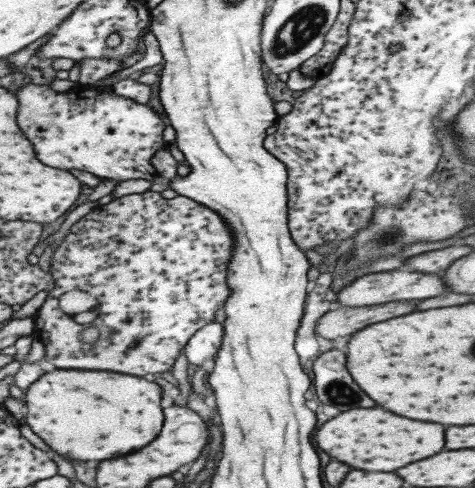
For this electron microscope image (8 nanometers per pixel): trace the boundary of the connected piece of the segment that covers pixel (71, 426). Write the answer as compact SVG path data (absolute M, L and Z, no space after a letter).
M55 370L25 392L26 424L52 450L73 460L113 460L149 446L163 430L163 390L153 381L117 372Z

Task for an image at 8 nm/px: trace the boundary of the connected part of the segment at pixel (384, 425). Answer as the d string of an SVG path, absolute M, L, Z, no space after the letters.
M353 408L327 420L315 432L315 444L337 462L367 472L393 472L443 450L443 426L407 420L381 408Z

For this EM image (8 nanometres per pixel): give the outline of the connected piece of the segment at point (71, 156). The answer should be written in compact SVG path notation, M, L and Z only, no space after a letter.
M29 83L18 88L17 96L21 102L19 124L23 132L27 132L29 140L35 144L39 158L45 164L63 170L71 170L71 168L83 170L101 180L114 179L116 182L133 179L153 180L153 177L158 176L153 161L154 156L169 144L165 142L163 136L167 128L165 120L151 106L120 96L111 89L93 86L81 88L76 85L67 92L56 92L49 85Z

